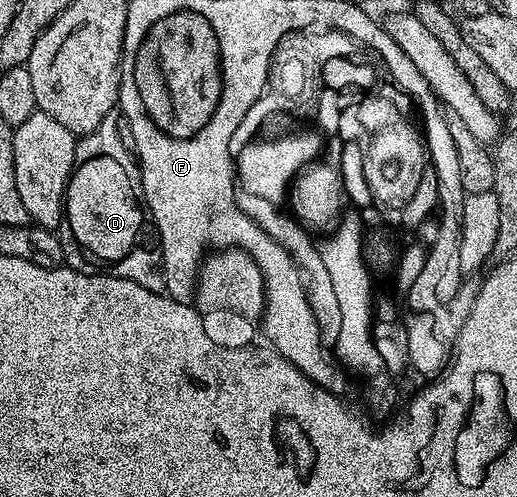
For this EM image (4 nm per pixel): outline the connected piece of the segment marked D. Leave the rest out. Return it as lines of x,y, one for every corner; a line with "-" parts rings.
115,115
102,118
98,130
79,137
76,141
76,162
68,178
68,191
64,193
66,227
59,233
60,241
64,244
64,264
76,272
126,278
130,282
138,282
138,286
146,286
146,290
151,292
164,292
160,241
144,202
140,166
133,149
124,145
125,133
122,128
120,133
116,119

